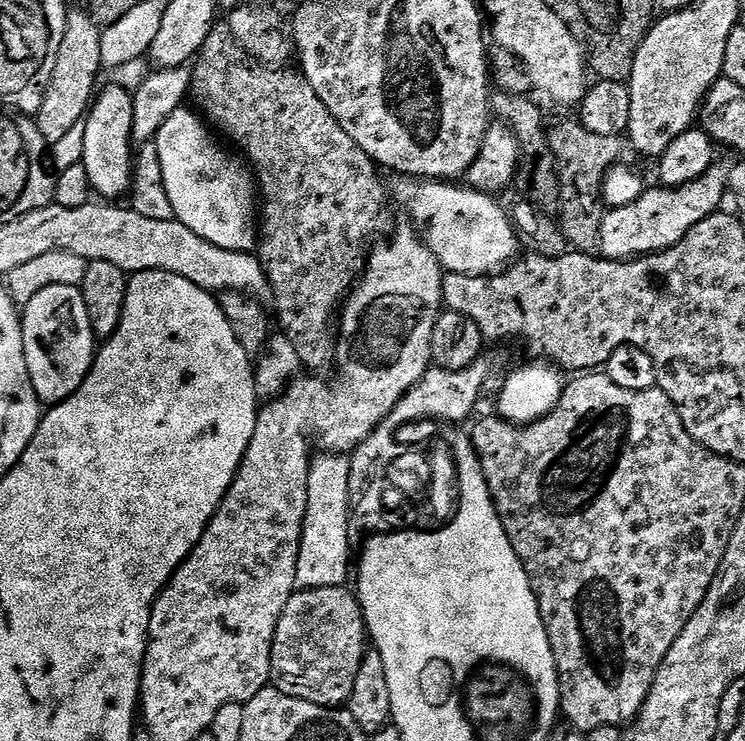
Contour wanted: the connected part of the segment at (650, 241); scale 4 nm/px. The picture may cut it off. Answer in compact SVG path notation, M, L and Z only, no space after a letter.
M719 166L709 168L694 182L680 188L663 186L649 187L630 206L608 208L600 223L600 243L598 252L605 260L635 260L641 256L651 256L654 252L665 252L672 248L698 222L721 211L720 204L726 200L728 178L725 169Z

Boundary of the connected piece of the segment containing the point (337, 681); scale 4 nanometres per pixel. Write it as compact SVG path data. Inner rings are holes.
M351 587L301 588L293 592L282 618L278 618L272 643L271 687L323 708L347 705L369 644L364 612Z

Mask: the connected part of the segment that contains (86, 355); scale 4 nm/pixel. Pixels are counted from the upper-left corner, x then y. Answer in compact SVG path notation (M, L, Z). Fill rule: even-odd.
M46 286L46 290L38 290L38 294L23 305L22 323L30 382L34 382L41 405L60 404L82 386L98 351L98 341L90 330L90 314L86 314L86 302L80 289Z

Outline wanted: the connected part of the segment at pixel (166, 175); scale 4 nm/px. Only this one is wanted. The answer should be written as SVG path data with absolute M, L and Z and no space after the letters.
M182 106L178 110L174 110L174 114L170 114L170 118L166 118L166 122L162 122L162 130L158 130L154 141L154 147L156 147L154 148L154 155L158 158L158 162L162 166L162 182L166 186L166 198L170 198L173 217L180 220L190 230L194 230L194 234L198 234L198 238L206 238L206 242L214 242L214 246L222 246L222 250L252 252L258 244L258 185L254 179L253 169L239 155L236 155L237 157L231 156L219 144L221 141L210 131L209 125L191 107L189 108L188 106Z

